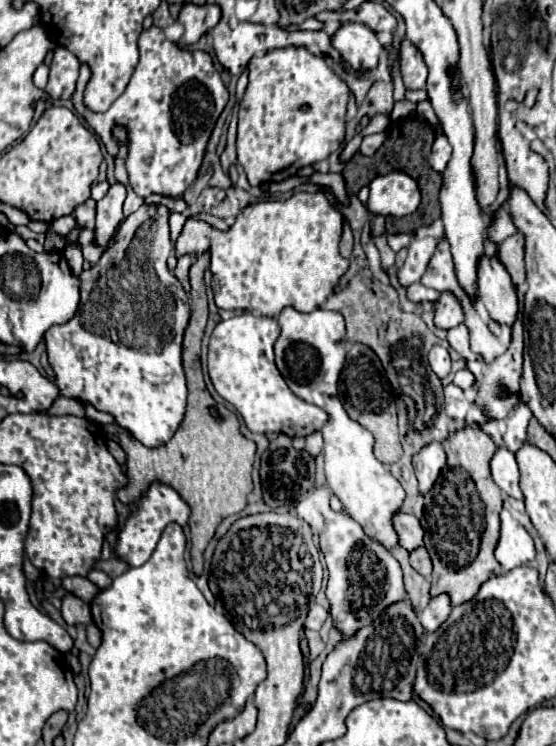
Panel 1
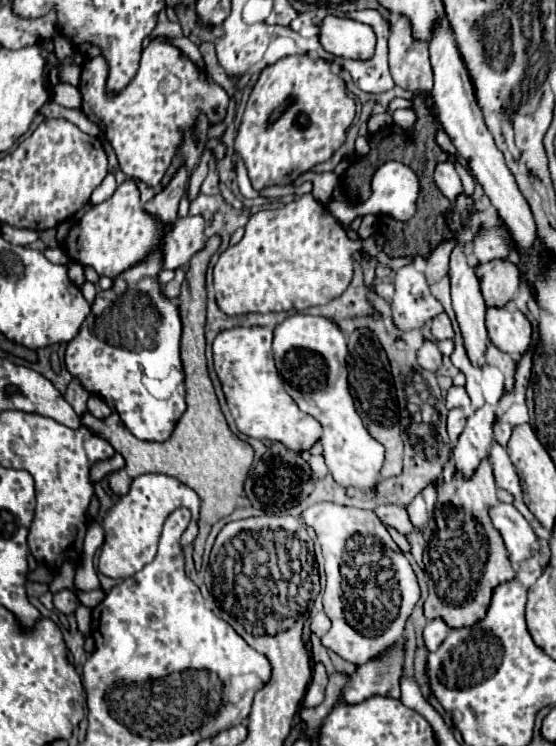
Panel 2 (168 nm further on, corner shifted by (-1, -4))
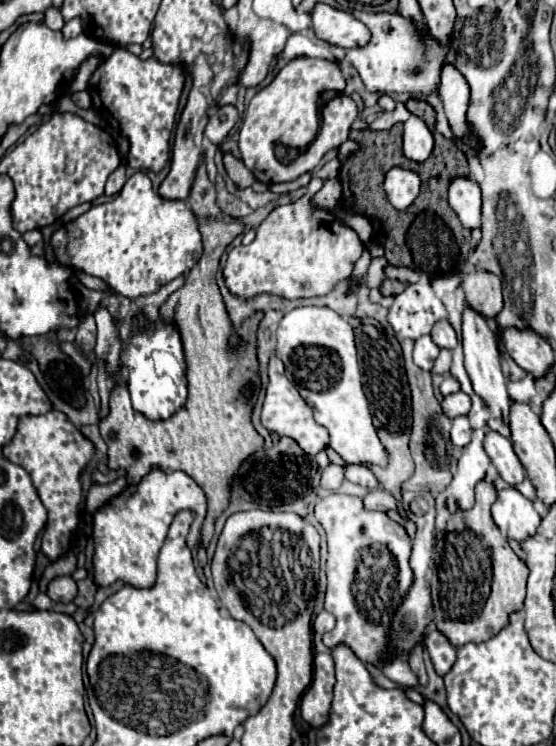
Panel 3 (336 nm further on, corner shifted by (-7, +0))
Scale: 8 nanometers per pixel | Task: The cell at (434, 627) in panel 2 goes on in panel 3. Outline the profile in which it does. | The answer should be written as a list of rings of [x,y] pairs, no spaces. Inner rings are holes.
[[[430,630],[424,644],[432,658],[436,674],[446,676],[450,672],[452,664],[456,662],[456,648],[452,644],[448,644],[448,638],[438,630]]]

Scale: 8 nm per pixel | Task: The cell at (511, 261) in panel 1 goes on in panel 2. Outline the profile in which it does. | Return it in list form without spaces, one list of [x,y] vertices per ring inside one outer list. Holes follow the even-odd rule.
[[[508,258],[492,260],[478,266],[478,280],[482,284],[482,296],[486,306],[508,304],[520,286],[520,268]]]

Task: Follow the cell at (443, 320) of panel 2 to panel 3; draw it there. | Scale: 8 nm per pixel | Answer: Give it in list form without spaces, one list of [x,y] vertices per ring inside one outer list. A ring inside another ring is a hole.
[[[440,320],[434,324],[432,328],[432,340],[438,348],[448,348],[448,350],[454,350],[456,344],[458,344],[458,338],[456,338],[456,332],[454,328],[450,326],[448,320]]]

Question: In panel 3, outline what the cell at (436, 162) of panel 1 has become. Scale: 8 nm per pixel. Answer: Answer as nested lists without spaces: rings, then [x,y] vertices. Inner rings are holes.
[[[468,178],[452,180],[448,202],[466,230],[480,228],[482,200],[480,200],[480,186],[476,182]]]

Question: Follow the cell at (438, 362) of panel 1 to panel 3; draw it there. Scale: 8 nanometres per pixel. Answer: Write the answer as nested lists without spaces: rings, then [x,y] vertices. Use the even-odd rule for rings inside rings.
[[[422,336],[416,340],[416,346],[414,346],[414,364],[420,366],[422,370],[430,370],[438,352],[440,352],[440,348],[432,342],[432,338]]]

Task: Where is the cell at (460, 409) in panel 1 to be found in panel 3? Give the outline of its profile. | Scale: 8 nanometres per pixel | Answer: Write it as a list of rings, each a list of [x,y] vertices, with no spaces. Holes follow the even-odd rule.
[[[458,416],[456,420],[452,420],[450,438],[452,438],[454,446],[464,448],[470,442],[470,434],[472,434],[472,428],[470,428],[470,422],[468,422],[468,416]]]

